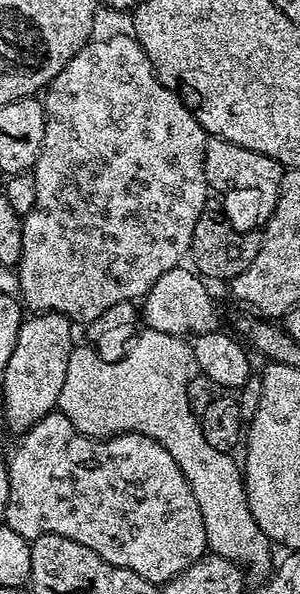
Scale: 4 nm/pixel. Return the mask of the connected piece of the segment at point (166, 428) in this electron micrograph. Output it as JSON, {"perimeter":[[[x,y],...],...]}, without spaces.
{"perimeter":[[[150,328],[142,331],[129,345],[125,357],[115,362],[103,362],[93,349],[88,346],[74,347],[71,358],[67,362],[67,379],[63,381],[63,390],[59,394],[57,408],[85,436],[105,438],[122,432],[138,432],[155,442],[159,442],[175,458],[179,470],[183,470],[183,478],[191,486],[191,494],[195,494],[195,502],[199,502],[199,510],[203,514],[203,526],[207,534],[207,548],[212,555],[222,556],[231,562],[240,564],[250,577],[261,576],[269,568],[269,548],[271,541],[259,530],[247,500],[247,490],[243,479],[243,468],[232,459],[230,453],[220,452],[207,442],[201,429],[198,413],[191,410],[187,402],[187,382],[191,375],[193,349],[188,339],[171,334],[163,334]]]}

